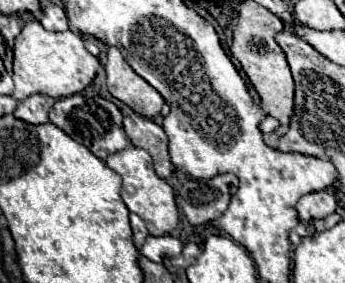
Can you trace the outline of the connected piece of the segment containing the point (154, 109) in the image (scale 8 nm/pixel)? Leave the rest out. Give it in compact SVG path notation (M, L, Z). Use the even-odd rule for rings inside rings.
M108 48L106 74L108 90L114 98L128 104L140 116L154 118L160 114L164 98L126 64L118 48Z

